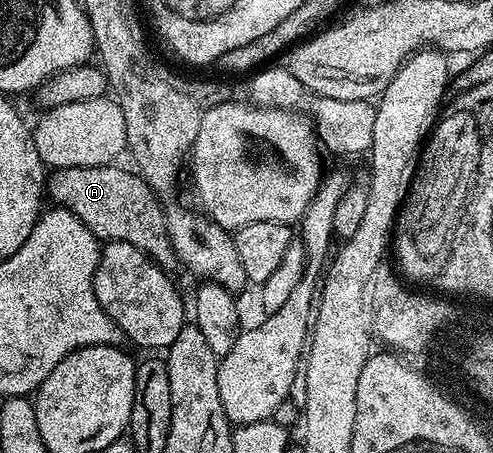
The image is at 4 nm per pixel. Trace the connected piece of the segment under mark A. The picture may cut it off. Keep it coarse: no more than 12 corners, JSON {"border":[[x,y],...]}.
{"border":[[120,164],[55,169],[47,197],[102,242],[179,262],[162,198]]}

